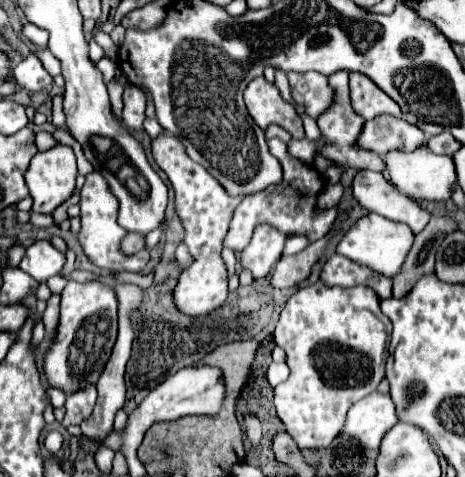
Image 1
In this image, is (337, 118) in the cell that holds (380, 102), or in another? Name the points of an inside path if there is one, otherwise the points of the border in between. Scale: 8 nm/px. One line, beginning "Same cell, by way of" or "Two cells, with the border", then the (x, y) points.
Two cells, with the border (349, 73), (348, 87), (350, 90), (349, 95), (351, 106), (353, 107), (353, 110), (359, 116), (362, 116), (366, 121)

